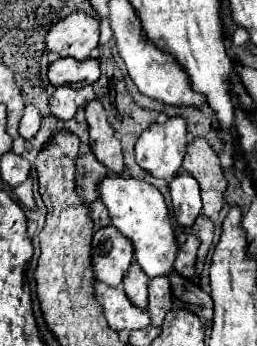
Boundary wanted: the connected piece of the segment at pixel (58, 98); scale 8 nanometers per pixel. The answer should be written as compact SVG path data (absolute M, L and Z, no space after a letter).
M58 86L50 96L50 112L60 120L70 120L76 114L76 90L70 86Z

